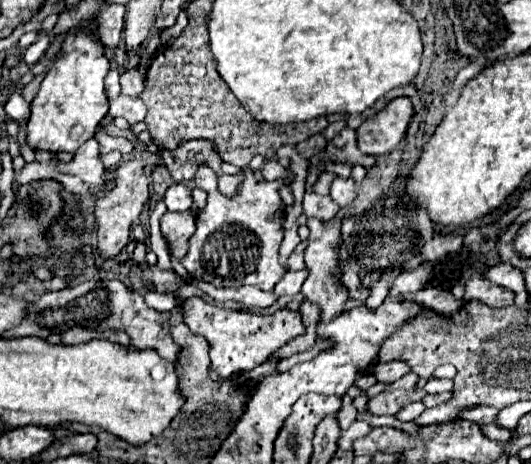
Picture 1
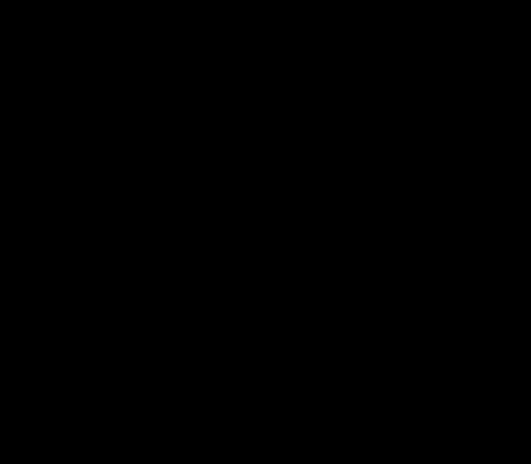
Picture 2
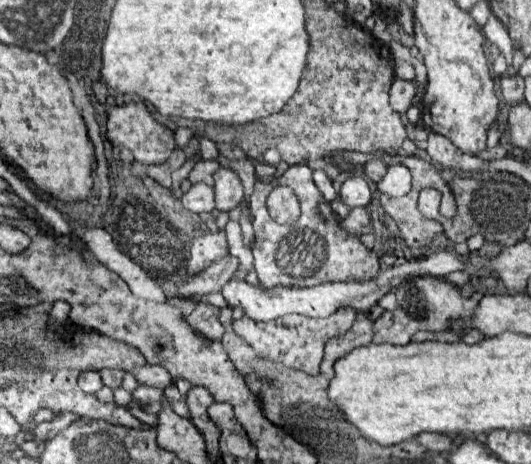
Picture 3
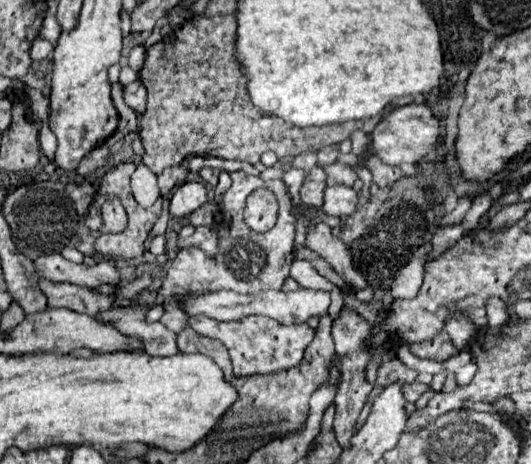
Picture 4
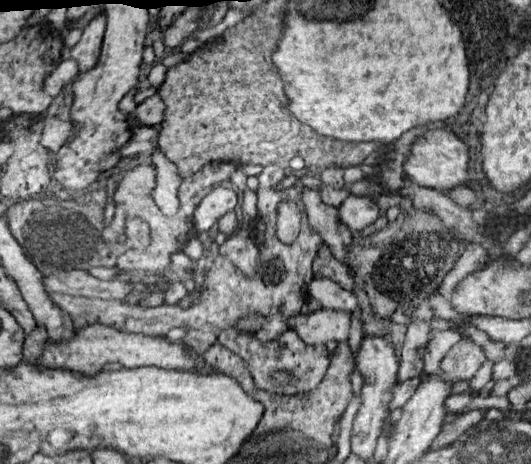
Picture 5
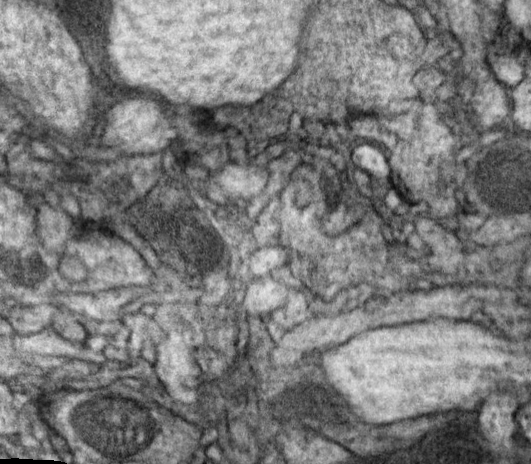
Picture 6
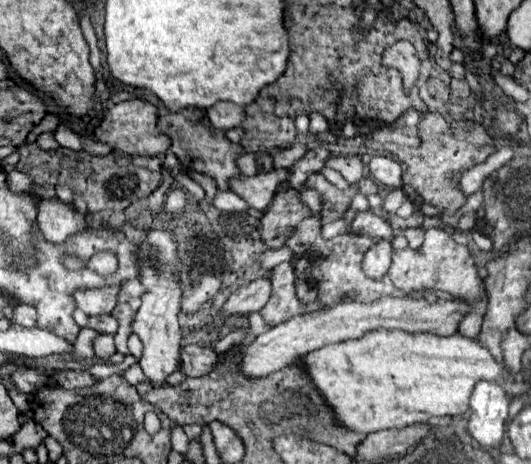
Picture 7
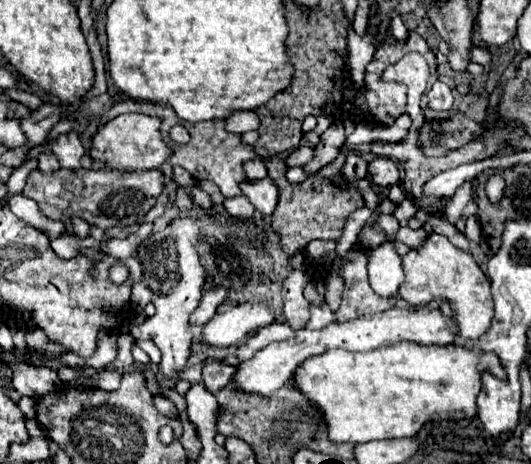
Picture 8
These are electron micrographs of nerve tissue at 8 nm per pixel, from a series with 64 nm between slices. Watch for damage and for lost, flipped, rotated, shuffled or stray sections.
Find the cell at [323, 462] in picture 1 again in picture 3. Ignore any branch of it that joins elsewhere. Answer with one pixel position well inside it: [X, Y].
[199, 400]

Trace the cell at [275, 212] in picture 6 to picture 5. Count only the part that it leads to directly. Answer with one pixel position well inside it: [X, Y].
[324, 266]

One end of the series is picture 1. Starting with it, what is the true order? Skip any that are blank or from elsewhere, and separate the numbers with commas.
1, 3, 4, 5, 6, 7, 8

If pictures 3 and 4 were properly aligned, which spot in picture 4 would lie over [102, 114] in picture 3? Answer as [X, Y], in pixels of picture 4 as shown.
[438, 108]

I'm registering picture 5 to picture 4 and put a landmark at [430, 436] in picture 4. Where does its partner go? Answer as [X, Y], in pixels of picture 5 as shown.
[464, 449]

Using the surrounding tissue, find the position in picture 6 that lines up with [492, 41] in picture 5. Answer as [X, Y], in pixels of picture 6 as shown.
[83, 12]

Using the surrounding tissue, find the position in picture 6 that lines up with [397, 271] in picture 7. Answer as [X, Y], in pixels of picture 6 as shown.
[395, 264]

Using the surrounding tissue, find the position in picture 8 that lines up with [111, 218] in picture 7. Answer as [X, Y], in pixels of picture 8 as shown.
[121, 230]

